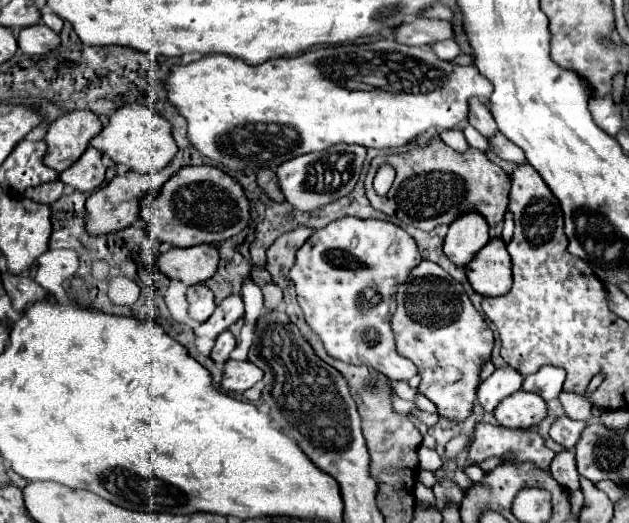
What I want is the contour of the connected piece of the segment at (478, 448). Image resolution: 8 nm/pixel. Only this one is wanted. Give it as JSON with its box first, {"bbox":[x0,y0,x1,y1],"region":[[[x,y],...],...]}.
{"bbox":[468,422,556,472],"region":[[[480,422],[480,424],[476,424],[474,434],[472,434],[468,460],[472,464],[480,464],[480,462],[484,462],[492,456],[498,456],[502,462],[508,462],[508,464],[532,462],[536,468],[550,472],[550,464],[552,464],[556,454],[546,446],[544,438],[534,430],[510,430],[510,428],[504,428],[504,426],[492,426],[492,424]]]}

